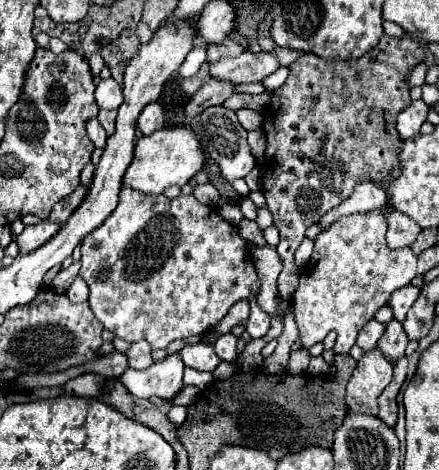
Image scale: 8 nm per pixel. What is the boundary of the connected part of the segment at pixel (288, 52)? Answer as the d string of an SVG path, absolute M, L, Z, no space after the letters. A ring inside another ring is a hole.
M273 48L273 52L279 56L279 62L281 62L281 66L289 66L289 64L293 64L295 60L299 60L299 58L303 58L307 52L295 52L295 50L291 50L291 48Z

